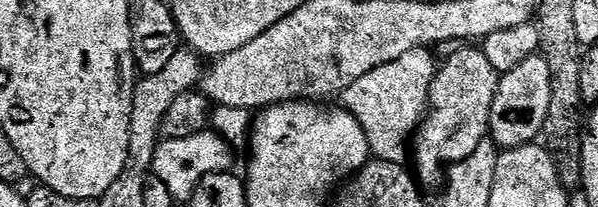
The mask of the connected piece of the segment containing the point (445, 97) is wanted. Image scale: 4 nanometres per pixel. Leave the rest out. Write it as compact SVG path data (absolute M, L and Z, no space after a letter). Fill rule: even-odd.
M476 46L462 47L437 67L436 77L428 91L428 106L414 137L414 172L421 185L443 185L446 169L470 158L489 135L490 110L494 106L500 77L484 51Z

